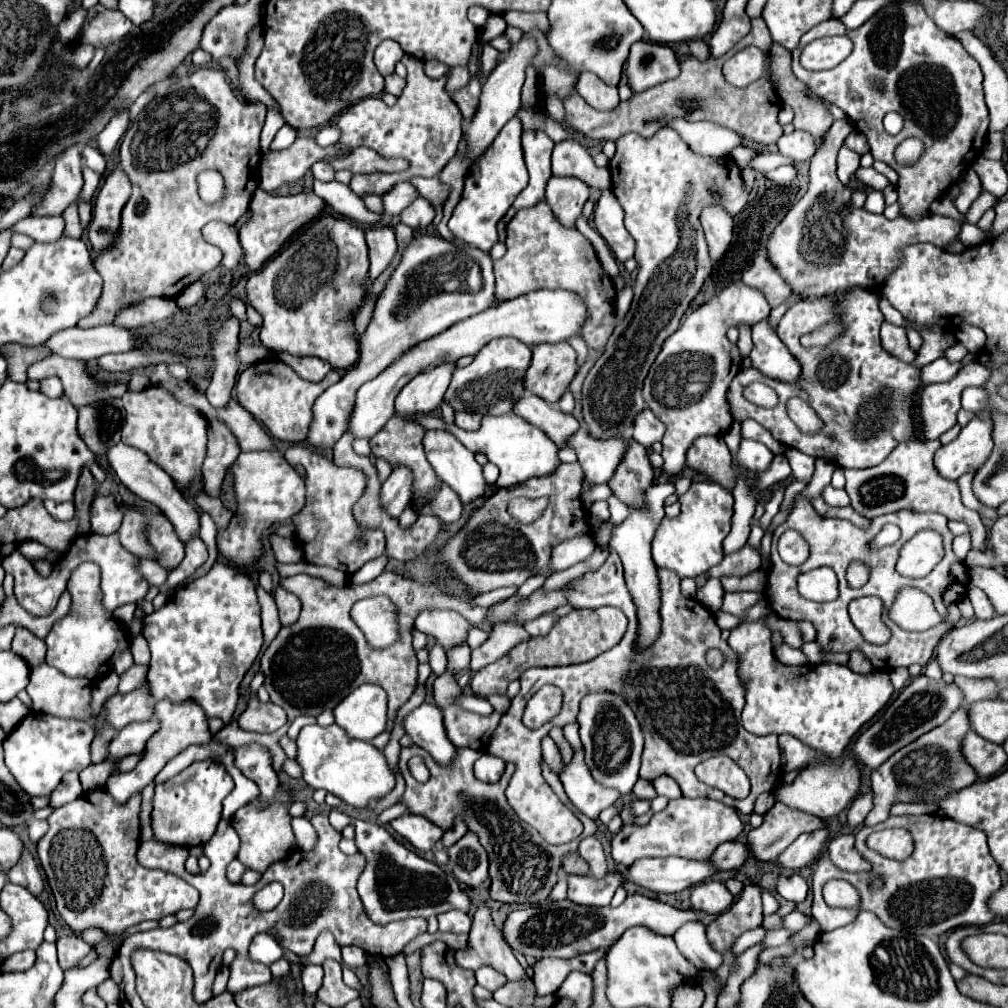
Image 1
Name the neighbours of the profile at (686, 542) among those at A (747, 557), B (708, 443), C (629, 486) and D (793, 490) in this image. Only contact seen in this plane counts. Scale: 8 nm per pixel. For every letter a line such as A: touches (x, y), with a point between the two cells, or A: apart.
A: touches (716, 565)
B: touches (720, 484)
C: apart
D: apart

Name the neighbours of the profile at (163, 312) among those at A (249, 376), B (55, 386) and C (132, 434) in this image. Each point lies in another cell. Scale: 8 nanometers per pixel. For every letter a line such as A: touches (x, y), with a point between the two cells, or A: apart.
A: apart
B: apart
C: apart

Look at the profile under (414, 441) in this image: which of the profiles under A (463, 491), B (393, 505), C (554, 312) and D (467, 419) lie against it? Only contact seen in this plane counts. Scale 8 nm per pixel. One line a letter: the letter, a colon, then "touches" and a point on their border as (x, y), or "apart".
A: touches (427, 458)
B: touches (412, 476)
C: touches (383, 426)
D: apart

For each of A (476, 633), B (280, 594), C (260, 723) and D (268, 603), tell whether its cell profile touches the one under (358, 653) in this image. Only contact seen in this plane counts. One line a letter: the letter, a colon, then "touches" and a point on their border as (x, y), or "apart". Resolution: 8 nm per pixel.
A: touches (481, 628)
B: touches (300, 605)
C: touches (266, 732)
D: touches (275, 637)

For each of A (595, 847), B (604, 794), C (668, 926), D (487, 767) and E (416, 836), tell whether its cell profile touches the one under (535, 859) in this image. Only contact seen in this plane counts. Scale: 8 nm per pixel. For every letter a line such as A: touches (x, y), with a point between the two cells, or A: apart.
A: touches (583, 838)
B: touches (572, 803)
C: touches (534, 904)
D: touches (484, 781)
E: touches (427, 819)

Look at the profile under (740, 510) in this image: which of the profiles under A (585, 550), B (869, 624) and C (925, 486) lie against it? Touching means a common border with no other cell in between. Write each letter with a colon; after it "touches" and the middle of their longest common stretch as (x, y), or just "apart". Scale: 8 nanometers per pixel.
A: apart
B: apart
C: apart

